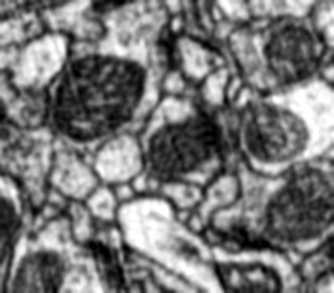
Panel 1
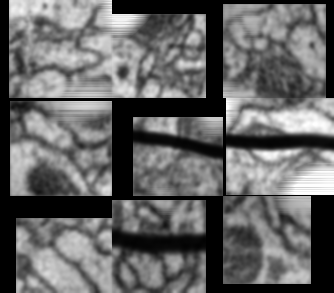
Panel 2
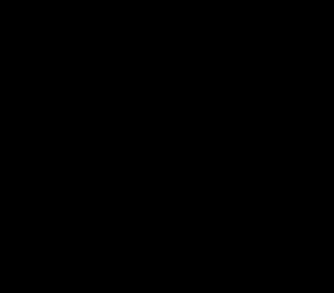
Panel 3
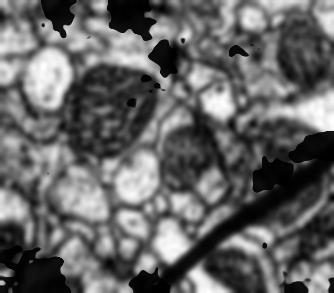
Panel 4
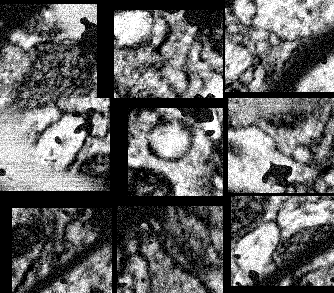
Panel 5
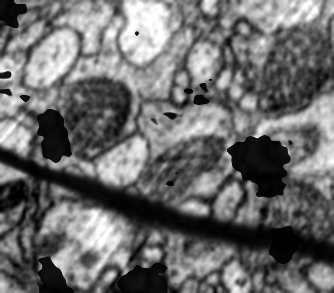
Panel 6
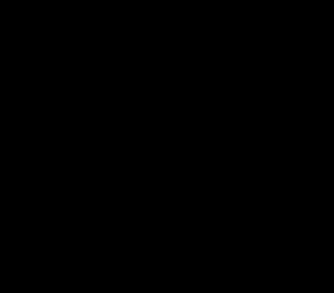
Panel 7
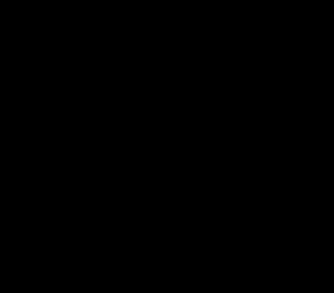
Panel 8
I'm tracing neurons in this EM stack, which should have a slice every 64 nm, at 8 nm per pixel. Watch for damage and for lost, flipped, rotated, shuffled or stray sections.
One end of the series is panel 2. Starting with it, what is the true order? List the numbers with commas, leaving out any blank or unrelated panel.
2, 4, 1, 5, 6

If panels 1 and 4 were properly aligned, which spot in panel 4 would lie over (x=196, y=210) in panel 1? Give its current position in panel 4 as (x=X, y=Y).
(x=206, y=223)

